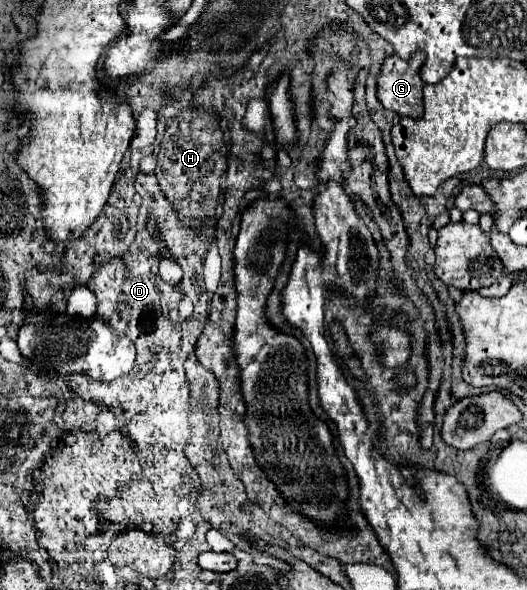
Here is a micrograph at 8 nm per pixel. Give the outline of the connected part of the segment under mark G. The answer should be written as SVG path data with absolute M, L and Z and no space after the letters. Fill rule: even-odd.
M414 53L408 61L398 55L386 57L378 77L378 99L384 109L412 119L422 117L422 89L426 85L420 77L420 63L424 59L416 59L418 55ZM410 63L416 67L410 67Z

